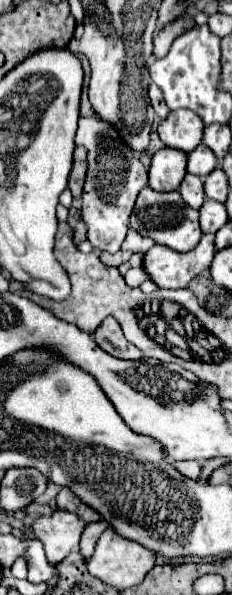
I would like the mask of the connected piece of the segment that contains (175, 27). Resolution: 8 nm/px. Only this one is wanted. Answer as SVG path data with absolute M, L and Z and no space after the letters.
M177 20L177 22L173 22L173 24L165 26L165 28L157 34L157 38L153 40L153 44L155 44L153 54L155 54L157 58L163 58L163 56L169 52L171 42L173 42L179 34L183 34L183 32L191 30L191 28L193 28L193 24L195 24L193 20Z

